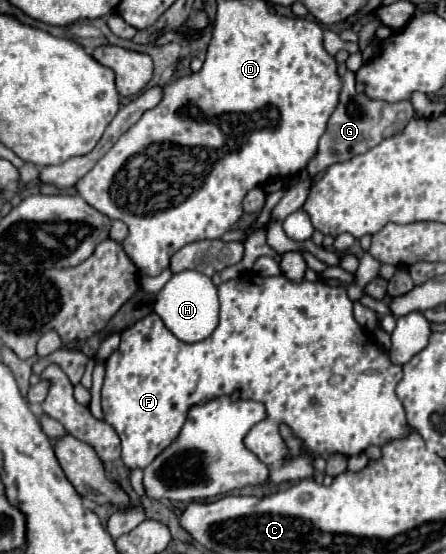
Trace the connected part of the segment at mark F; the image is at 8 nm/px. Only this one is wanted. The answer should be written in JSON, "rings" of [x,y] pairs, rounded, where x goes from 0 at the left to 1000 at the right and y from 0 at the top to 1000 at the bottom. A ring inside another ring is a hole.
{"rings":[[[547,496],[547,500],[529,500],[529,504],[516,504],[516,507],[498,511],[489,518],[489,536],[493,536],[493,583],[466,612],[444,616],[444,619],[413,619],[413,616],[395,612],[372,594],[372,587],[363,583],[363,576],[350,565],[336,565],[332,572],[314,576],[300,590],[283,594],[274,601],[269,626],[238,648],[238,684],[233,684],[233,699],[229,699],[229,745],[233,745],[233,760],[247,764],[260,774],[265,789],[274,792],[274,832],[287,847],[332,843],[345,832],[345,825],[359,814],[368,814],[368,807],[377,807],[377,800],[386,800],[386,792],[395,792],[395,785],[404,782],[404,771],[413,767],[413,756],[417,756],[426,735],[462,727],[466,720],[484,720],[493,713],[520,713],[525,706],[538,706],[547,720],[583,724],[601,735],[601,756],[592,756],[592,764],[578,764],[574,771],[565,771],[565,778],[556,782],[552,800],[556,800],[556,810],[565,818],[574,818],[583,829],[592,829],[592,836],[610,836],[605,872],[691,865],[691,861],[704,857],[700,836],[691,836],[691,821],[673,821],[673,829],[655,829],[655,836],[628,836],[628,829],[637,829],[637,800],[628,800],[628,785],[619,785],[619,764],[646,764],[655,771],[655,778],[664,778],[664,785],[673,785],[673,792],[682,792],[682,800],[691,800],[691,810],[700,814],[700,821],[717,821],[726,829],[735,829],[744,818],[767,818],[776,825],[803,821],[825,803],[861,803],[870,792],[892,792],[897,785],[915,782],[906,735],[901,735],[897,720],[888,717],[888,709],[883,709],[883,702],[897,688],[897,677],[901,677],[901,662],[879,659],[870,641],[861,634],[852,634],[843,626],[843,619],[834,616],[834,608],[825,612],[821,597],[798,583],[794,569],[785,565],[789,551],[785,551],[785,540],[780,540],[771,518],[735,518],[726,511],[695,511],[695,507],[659,511],[659,507],[641,504],[637,496],[623,496],[623,500]]]}

